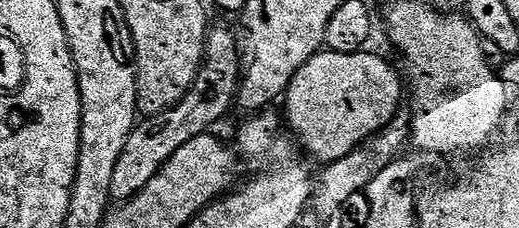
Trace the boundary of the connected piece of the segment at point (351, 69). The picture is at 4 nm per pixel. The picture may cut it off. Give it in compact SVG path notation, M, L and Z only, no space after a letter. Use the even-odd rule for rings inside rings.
M325 49L312 55L295 73L283 96L284 118L288 130L293 130L292 138L310 160L318 159L321 165L328 165L349 158L398 114L401 79L387 60L367 52Z

